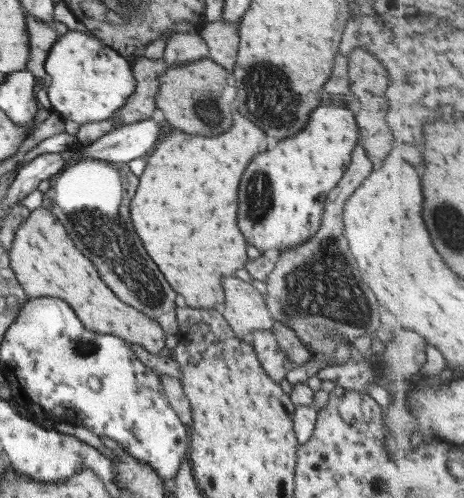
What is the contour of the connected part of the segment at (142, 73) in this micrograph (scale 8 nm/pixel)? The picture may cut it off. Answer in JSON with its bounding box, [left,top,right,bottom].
[115,56,166,126]

